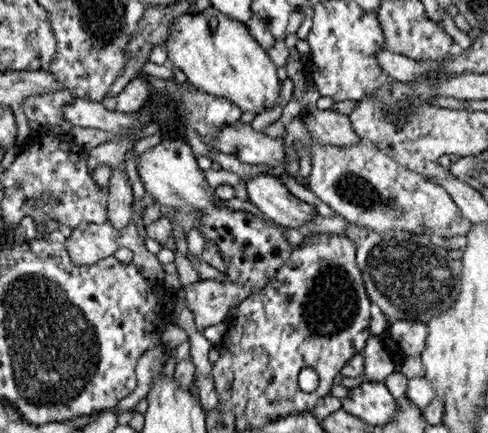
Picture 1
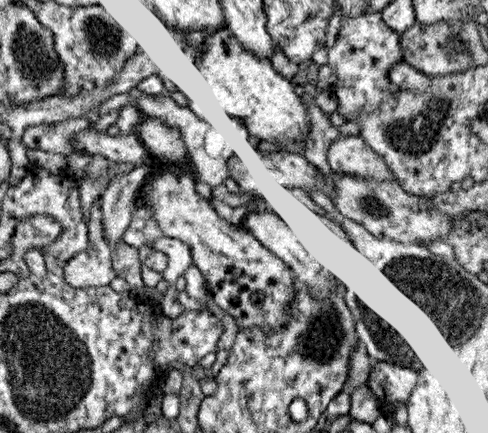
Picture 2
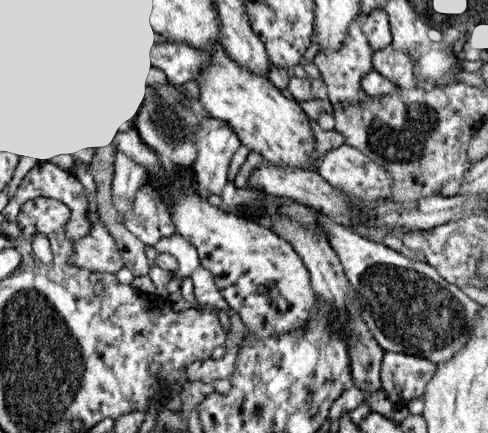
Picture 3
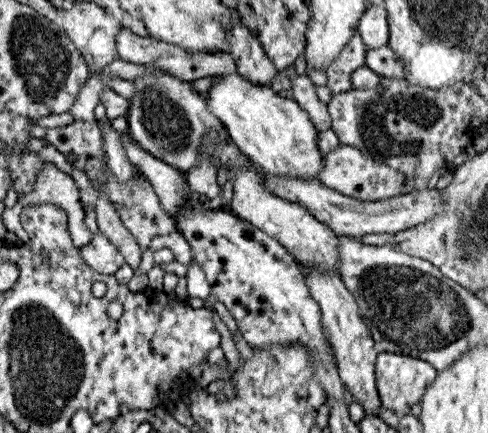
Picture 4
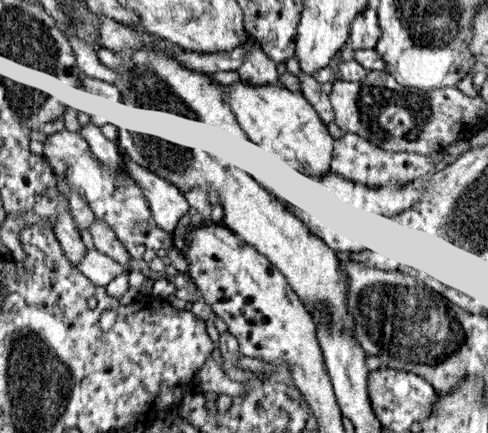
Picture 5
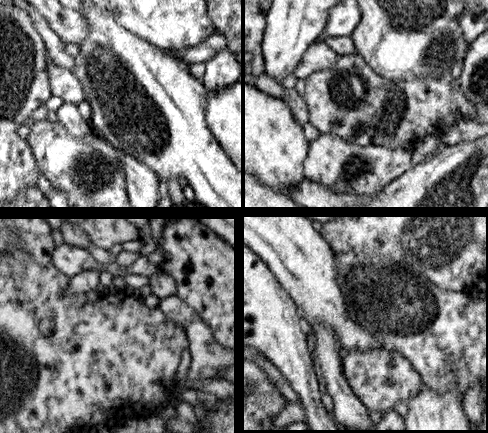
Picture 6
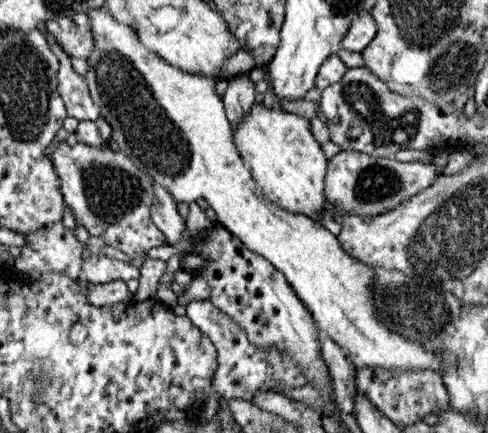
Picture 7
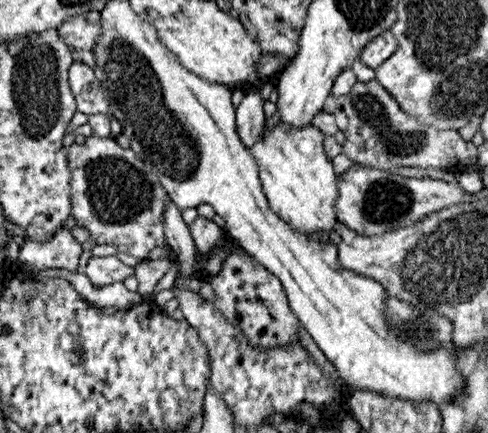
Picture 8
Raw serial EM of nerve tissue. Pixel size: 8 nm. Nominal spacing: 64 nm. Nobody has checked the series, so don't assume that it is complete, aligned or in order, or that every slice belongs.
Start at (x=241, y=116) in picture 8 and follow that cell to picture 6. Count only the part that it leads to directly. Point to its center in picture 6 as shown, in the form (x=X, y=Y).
(x=222, y=70)

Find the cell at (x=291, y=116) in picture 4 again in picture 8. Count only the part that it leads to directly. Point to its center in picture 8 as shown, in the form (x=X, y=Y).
(x=300, y=185)

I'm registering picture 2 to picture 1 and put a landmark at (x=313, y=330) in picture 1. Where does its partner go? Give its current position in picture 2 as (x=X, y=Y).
(x=307, y=361)

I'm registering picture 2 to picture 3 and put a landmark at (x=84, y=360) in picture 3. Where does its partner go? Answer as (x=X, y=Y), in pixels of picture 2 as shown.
(x=86, y=361)

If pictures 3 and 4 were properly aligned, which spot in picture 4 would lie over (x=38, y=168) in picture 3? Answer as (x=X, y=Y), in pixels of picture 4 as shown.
(x=39, y=167)

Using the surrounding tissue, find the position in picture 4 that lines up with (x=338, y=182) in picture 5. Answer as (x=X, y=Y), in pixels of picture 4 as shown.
(x=332, y=198)

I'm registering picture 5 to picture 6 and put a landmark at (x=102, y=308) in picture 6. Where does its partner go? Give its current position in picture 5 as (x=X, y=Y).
(x=129, y=316)

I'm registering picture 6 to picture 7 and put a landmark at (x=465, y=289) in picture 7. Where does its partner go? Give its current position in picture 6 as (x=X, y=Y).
(x=442, y=283)

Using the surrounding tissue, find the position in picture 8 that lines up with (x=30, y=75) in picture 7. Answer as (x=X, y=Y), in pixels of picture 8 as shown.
(x=47, y=67)

